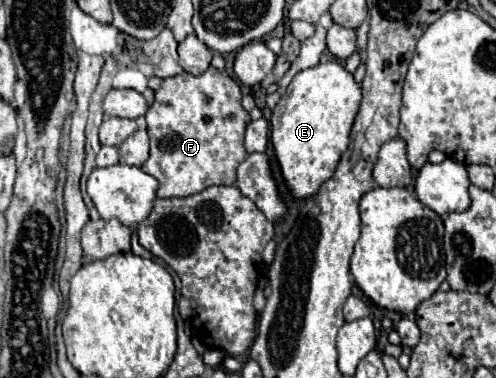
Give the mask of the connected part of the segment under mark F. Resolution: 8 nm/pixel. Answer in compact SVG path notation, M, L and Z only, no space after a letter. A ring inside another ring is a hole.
M209 66L201 76L183 72L165 78L145 120L151 152L141 168L159 180L159 198L183 198L215 184L235 182L235 170L247 158L243 134L251 118L241 106L239 84L227 72Z

